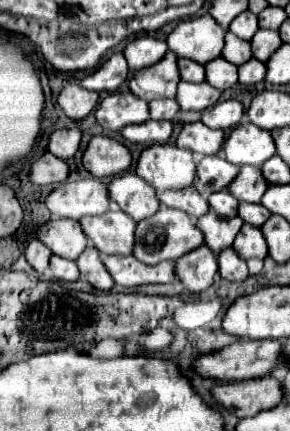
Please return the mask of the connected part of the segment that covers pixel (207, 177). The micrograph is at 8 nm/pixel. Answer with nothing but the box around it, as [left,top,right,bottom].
[195,155,239,199]

